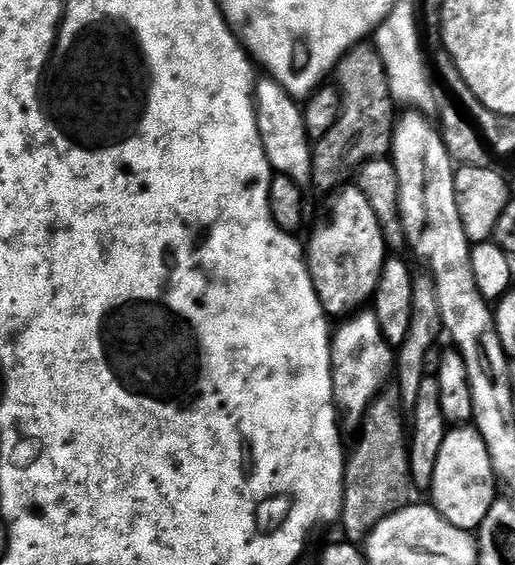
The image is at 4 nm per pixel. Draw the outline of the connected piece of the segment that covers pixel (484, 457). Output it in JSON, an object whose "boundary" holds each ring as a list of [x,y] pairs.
{"boundary":[[[471,424],[449,428],[439,438],[438,445],[440,450],[432,465],[431,504],[454,527],[479,530],[480,524],[498,501],[498,482],[490,463],[490,451],[486,451],[482,435]]]}

